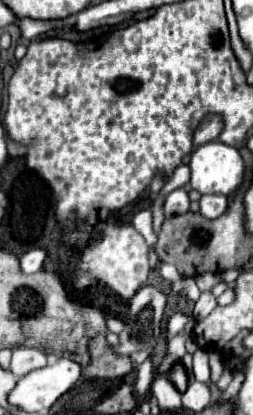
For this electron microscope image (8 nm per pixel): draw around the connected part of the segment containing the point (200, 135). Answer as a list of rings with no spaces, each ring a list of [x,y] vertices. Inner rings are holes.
[[[205,115],[203,121],[199,123],[199,127],[195,129],[193,145],[199,147],[199,145],[205,145],[207,141],[217,139],[217,135],[221,133],[221,129],[223,129],[223,119],[221,119],[221,115]]]

